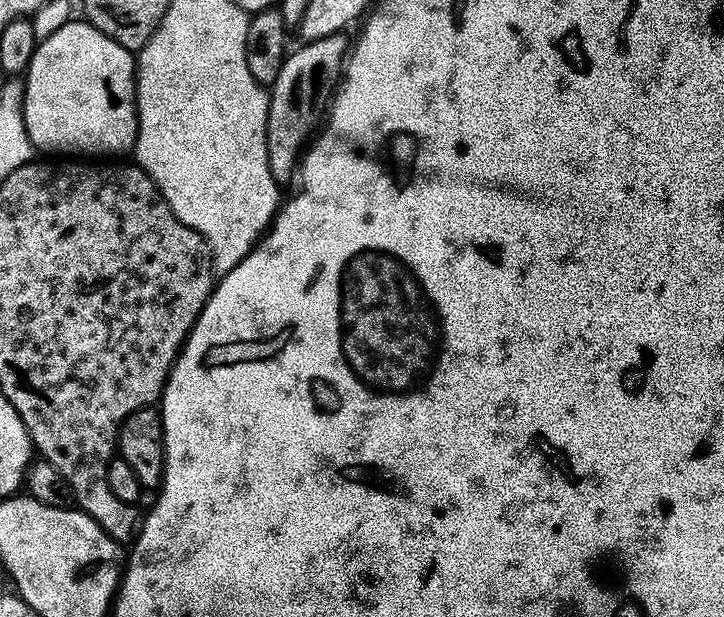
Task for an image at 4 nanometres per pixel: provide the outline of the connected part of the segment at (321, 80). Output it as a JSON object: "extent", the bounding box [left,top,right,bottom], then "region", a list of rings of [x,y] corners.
{"extent":[268,34,350,186],"region":[[[337,34],[315,42],[303,43],[300,46],[302,48],[293,56],[292,53],[285,55],[282,70],[278,70],[278,78],[270,86],[268,157],[270,170],[276,183],[281,186],[287,185],[286,182],[291,176],[293,179],[306,145],[313,139],[314,133],[325,119],[330,107],[330,93],[341,79],[342,65],[350,48],[350,40],[346,37],[347,35]]]}

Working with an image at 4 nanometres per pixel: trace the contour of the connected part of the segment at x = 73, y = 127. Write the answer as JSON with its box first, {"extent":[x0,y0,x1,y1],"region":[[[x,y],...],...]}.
{"extent":[22,18,140,158],"region":[[[73,18],[67,24],[43,37],[37,43],[36,52],[32,55],[32,61],[28,63],[26,73],[28,82],[22,86],[24,93],[24,125],[28,131],[28,137],[33,149],[44,152],[57,152],[60,158],[124,158],[136,147],[136,131],[140,129],[140,121],[136,119],[136,60],[133,53],[124,49],[118,42],[111,40],[102,30],[89,24],[87,19]]]}

